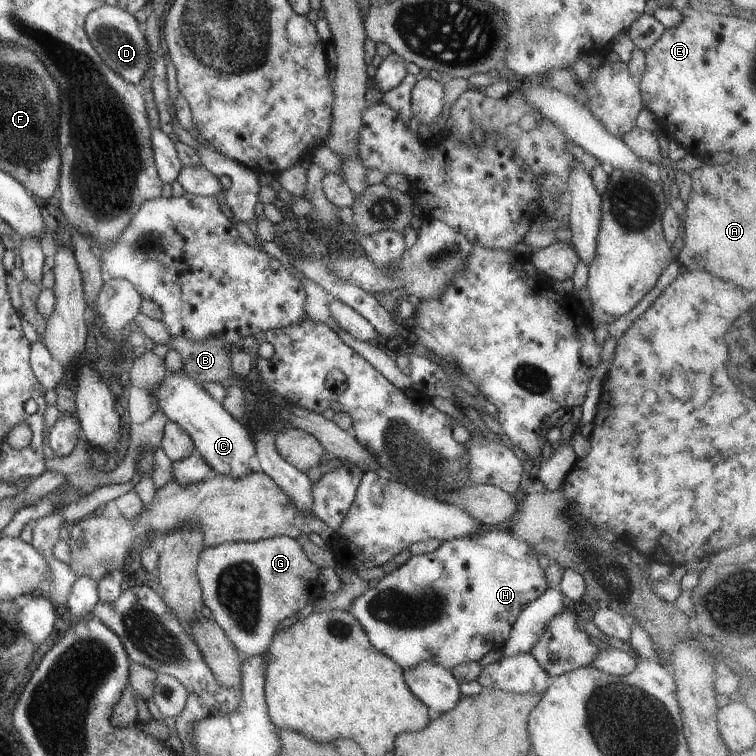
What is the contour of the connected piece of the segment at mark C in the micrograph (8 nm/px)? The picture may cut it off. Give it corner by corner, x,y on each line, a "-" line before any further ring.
171,373
163,377
148,396
155,400
157,409
167,416
168,421
176,422
187,432
195,450
217,474
243,478
257,468
253,459
255,446
252,434
237,419
233,419
219,401
211,398
198,382
185,374

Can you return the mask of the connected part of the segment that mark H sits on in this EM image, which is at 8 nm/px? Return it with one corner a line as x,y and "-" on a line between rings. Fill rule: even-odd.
493,528
493,530
484,530
482,534
473,534
471,536
463,536
463,538
455,538
455,540
446,540
441,542
439,548
435,548
431,552
426,552
420,555
411,555
405,564
401,564
399,568
395,568
391,572
386,573
379,581
371,583
368,589
355,597
351,602
351,608
347,612
361,624
365,634
371,643
371,646
376,651
383,652
395,664
398,664
402,670
413,668
415,664
423,662
423,660
431,660
443,666
447,670
461,663
478,661
482,656
485,656
492,648
499,650
500,646
508,637
511,625
515,622
517,615
531,600
538,597
545,589
547,589
547,580
541,566
537,564
538,556
529,548
529,544
525,544
523,540
504,528

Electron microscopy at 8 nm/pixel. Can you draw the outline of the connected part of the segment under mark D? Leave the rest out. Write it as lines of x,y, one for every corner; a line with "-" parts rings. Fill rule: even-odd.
103,4
87,13
84,20
84,31
101,60
119,78
138,86
141,76
147,71
151,54
149,54
145,35
139,30
139,23
133,15
117,7

